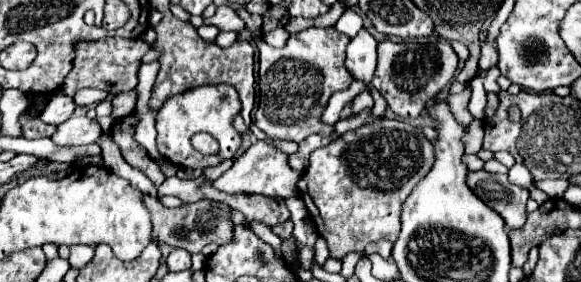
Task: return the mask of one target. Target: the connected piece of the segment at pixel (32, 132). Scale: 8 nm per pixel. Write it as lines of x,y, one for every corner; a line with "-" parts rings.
22,116
22,132
24,138
40,138
40,136
52,136
54,134
54,126
44,124
40,118
24,118

